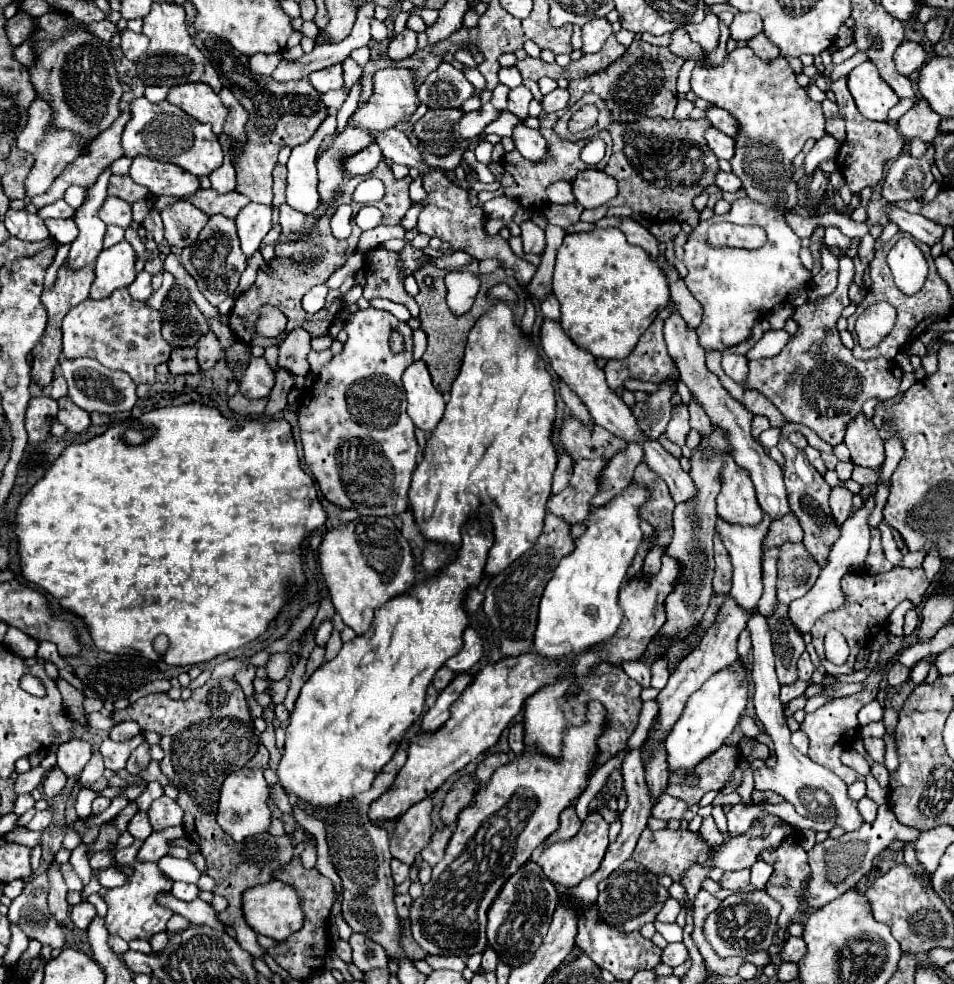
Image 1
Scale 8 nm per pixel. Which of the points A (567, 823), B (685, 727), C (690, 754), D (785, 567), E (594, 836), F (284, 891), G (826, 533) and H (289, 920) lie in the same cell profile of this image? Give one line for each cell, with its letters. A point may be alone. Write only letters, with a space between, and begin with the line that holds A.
A
B C
D
E
F H
G

